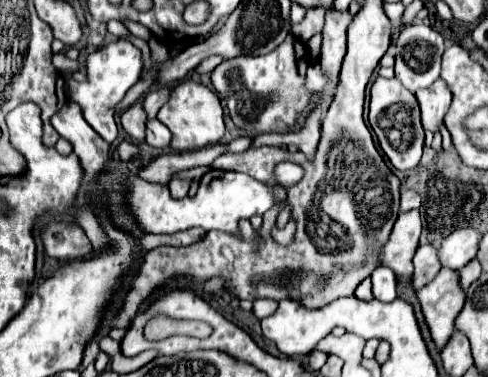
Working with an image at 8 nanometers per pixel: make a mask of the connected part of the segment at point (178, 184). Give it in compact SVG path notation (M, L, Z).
M172 179L170 181L170 193L176 197L176 199L182 199L188 195L188 189L190 189L190 179Z

